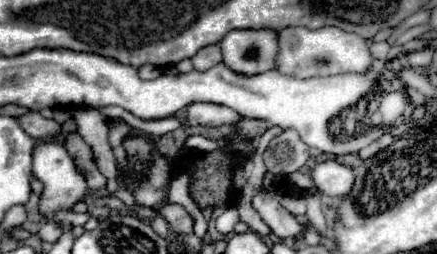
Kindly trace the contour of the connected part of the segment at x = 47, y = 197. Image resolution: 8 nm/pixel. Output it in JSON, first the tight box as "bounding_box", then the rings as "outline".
{"bounding_box":[33,141,89,219],"outline":[[[55,141],[37,143],[33,147],[33,175],[43,183],[43,193],[39,195],[39,213],[45,219],[55,219],[57,211],[69,211],[75,203],[85,201],[89,187],[83,175],[77,173],[73,159],[69,157],[67,149]]]}

